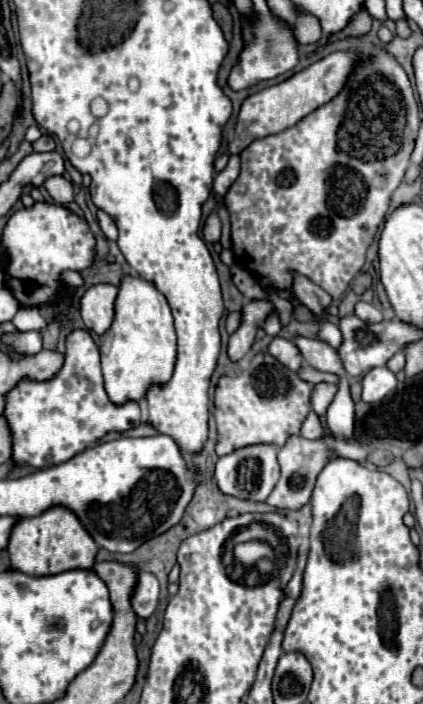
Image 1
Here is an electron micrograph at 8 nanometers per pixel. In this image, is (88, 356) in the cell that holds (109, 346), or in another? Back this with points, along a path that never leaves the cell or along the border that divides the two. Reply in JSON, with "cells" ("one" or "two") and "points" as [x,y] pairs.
{"cells":"two","points":[[96,337],[101,355],[104,387],[110,399],[117,404],[124,404],[126,401],[131,400],[141,403]]}

